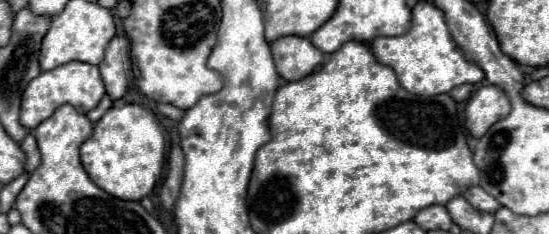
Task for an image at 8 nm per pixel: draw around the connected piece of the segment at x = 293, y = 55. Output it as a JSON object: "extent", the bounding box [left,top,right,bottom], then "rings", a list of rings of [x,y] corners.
{"extent":[271,36,323,80],"rings":[[[303,36],[277,38],[271,42],[271,50],[277,72],[285,80],[301,80],[323,62],[323,52],[319,52],[311,40]]]}

